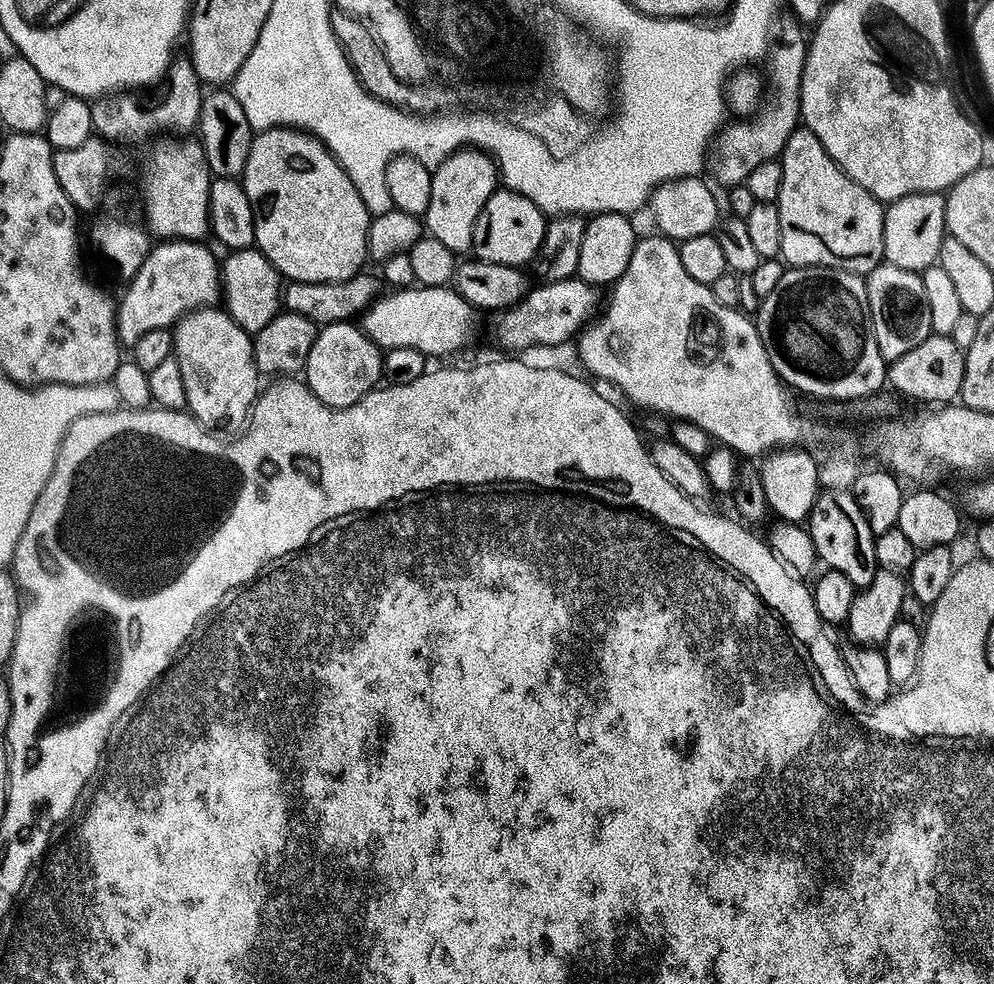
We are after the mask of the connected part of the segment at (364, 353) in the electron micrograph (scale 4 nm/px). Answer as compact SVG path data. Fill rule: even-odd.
M352 322L326 324L317 331L314 346L302 373L306 387L319 403L331 408L345 408L361 400L381 383L384 370L382 349L360 326Z

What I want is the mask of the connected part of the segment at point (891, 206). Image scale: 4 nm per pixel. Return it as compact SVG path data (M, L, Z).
M919 192L891 201L884 209L884 260L902 270L923 273L939 261L945 222L946 206L939 192Z

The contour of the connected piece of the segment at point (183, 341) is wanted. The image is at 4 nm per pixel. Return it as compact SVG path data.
M216 306L198 308L176 321L172 351L186 385L187 411L201 424L243 425L247 421L262 388L262 373L256 368L252 342L250 333Z

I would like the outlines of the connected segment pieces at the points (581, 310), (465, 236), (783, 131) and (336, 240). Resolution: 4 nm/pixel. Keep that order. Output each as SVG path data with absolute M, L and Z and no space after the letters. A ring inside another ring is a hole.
M580 277L554 283L539 283L525 293L512 308L505 309L494 324L494 338L504 348L517 352L532 345L559 347L569 343L597 313L597 287Z
M466 146L447 156L433 169L430 206L424 215L427 233L445 243L454 253L467 253L472 246L474 222L483 206L497 191L499 180L499 169L495 161L483 149Z
M788 18L766 57L766 99L760 104L758 114L734 122L738 124L729 123L717 135L710 149L710 172L712 168L717 182L723 186L745 183L750 170L760 168L762 162L777 159L784 151L790 134L801 123L800 83L808 57L808 40L803 31L805 29L795 19Z
M279 126L256 132L246 158L242 183L254 210L255 247L276 267L281 277L289 281L334 282L348 280L363 269L360 267L364 260L369 259L368 207L344 167L318 137L298 128Z

